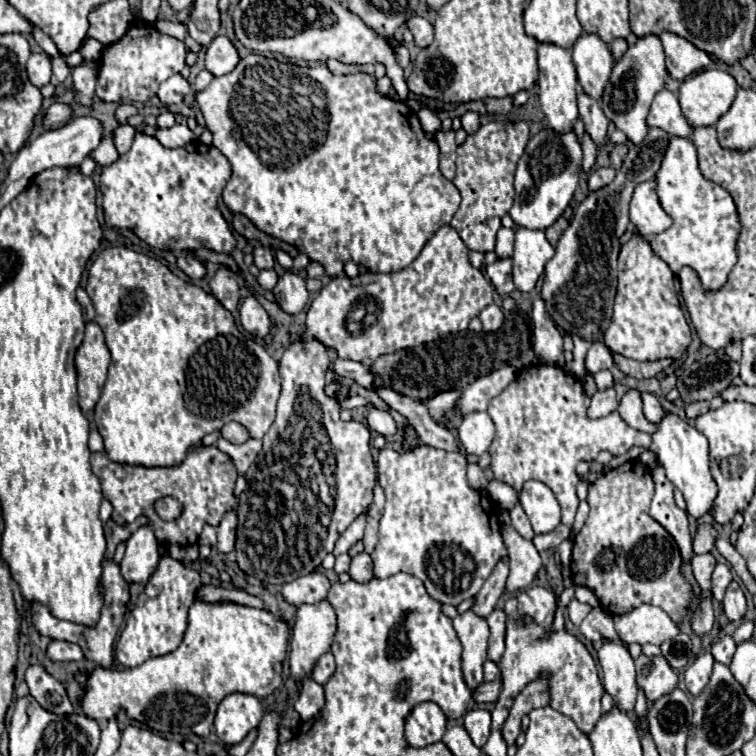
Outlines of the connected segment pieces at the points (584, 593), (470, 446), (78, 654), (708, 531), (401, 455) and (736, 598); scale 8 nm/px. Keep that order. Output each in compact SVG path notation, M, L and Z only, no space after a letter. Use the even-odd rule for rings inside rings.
M585 586L576 587L574 598L582 603L590 604L593 608L600 606L600 602L595 594Z
M488 412L466 414L458 428L458 440L468 454L482 456L490 448L494 436L496 436L496 428Z
M54 640L48 650L46 656L54 662L72 662L72 660L82 660L84 652L78 644L72 642L64 642L64 640Z
M700 526L694 536L694 554L708 554L714 548L716 530L712 526Z
M418 446L412 452L396 452L392 448L382 448L378 462L376 462L376 468L378 468L378 484L382 486L384 494L386 494L386 508L384 508L384 516L380 520L380 538L378 538L378 544L372 552L374 576L388 578L398 572L412 574L424 582L424 586L432 598L436 598L442 604L452 604L452 606L458 606L462 600L476 596L486 580L484 574L488 576L492 572L496 562L506 554L506 546L500 536L498 512L492 508L488 496L484 492L474 490L466 480L466 470L468 470L466 456L460 452L438 450L432 446ZM436 544L456 544L456 546L460 546L462 552L472 556L476 568L472 572L472 582L466 592L448 594L444 590L444 582L440 578L436 578L436 580L430 578L428 550Z
M732 582L728 586L722 604L724 604L724 614L726 614L728 622L738 622L746 614L746 598L736 582Z

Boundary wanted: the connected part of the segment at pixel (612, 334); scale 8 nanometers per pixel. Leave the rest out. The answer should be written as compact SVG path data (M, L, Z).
M636 230L618 254L618 292L610 326L604 332L604 342L612 352L640 362L680 358L692 342L690 326L676 294L674 274Z

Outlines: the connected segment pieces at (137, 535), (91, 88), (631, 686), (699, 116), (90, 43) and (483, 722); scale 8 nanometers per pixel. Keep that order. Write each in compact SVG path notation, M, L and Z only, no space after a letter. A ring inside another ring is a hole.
M150 526L138 528L126 542L126 554L120 562L124 578L132 582L148 582L160 560L158 540Z
M84 60L83 64L72 69L72 87L77 103L91 107L95 96L97 71L95 62Z
M606 640L598 648L598 662L604 672L602 684L604 684L606 692L614 696L616 706L622 712L632 714L638 688L636 688L634 660L628 654L628 648L614 640Z
M720 68L702 70L688 76L680 86L680 108L692 128L714 126L728 112L736 96L736 80Z
M86 40L84 42L84 46L82 46L82 56L84 58L92 58L92 60L98 60L100 58L100 54L102 54L102 50L104 50L104 46L98 42L98 40Z
M476 708L466 712L464 716L464 728L468 730L472 742L480 748L486 744L486 738L490 734L490 712L484 708Z

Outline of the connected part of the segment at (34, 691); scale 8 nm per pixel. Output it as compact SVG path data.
M40 664L28 666L26 670L26 682L30 688L30 694L38 700L38 704L54 714L74 714L74 706L66 694L66 688L62 682L58 682L54 676L50 676Z

